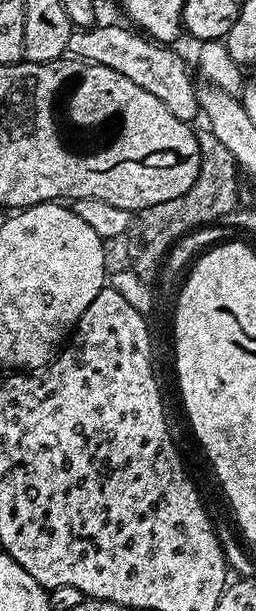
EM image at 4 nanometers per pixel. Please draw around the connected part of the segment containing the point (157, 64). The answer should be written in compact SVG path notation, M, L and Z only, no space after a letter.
M104 24L90 28L76 28L70 34L67 55L75 58L77 61L85 60L98 66L106 66L109 72L122 74L124 80L134 82L142 90L146 90L148 96L153 96L164 111L170 113L173 120L182 120L192 122L195 116L200 112L200 98L198 95L198 84L192 81L192 72L188 69L188 64L175 51L172 46L157 44L154 40L149 40L147 36L131 27L123 28L120 24Z

